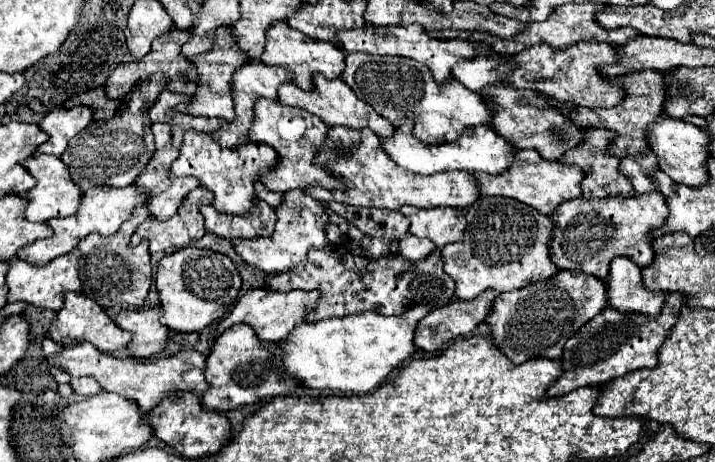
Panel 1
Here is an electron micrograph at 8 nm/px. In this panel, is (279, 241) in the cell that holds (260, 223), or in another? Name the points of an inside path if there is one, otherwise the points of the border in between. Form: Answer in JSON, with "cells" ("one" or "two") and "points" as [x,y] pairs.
{"cells":"two","points":[[232,240],[256,239],[259,237],[266,237],[270,234],[273,234],[278,219],[276,208]]}

